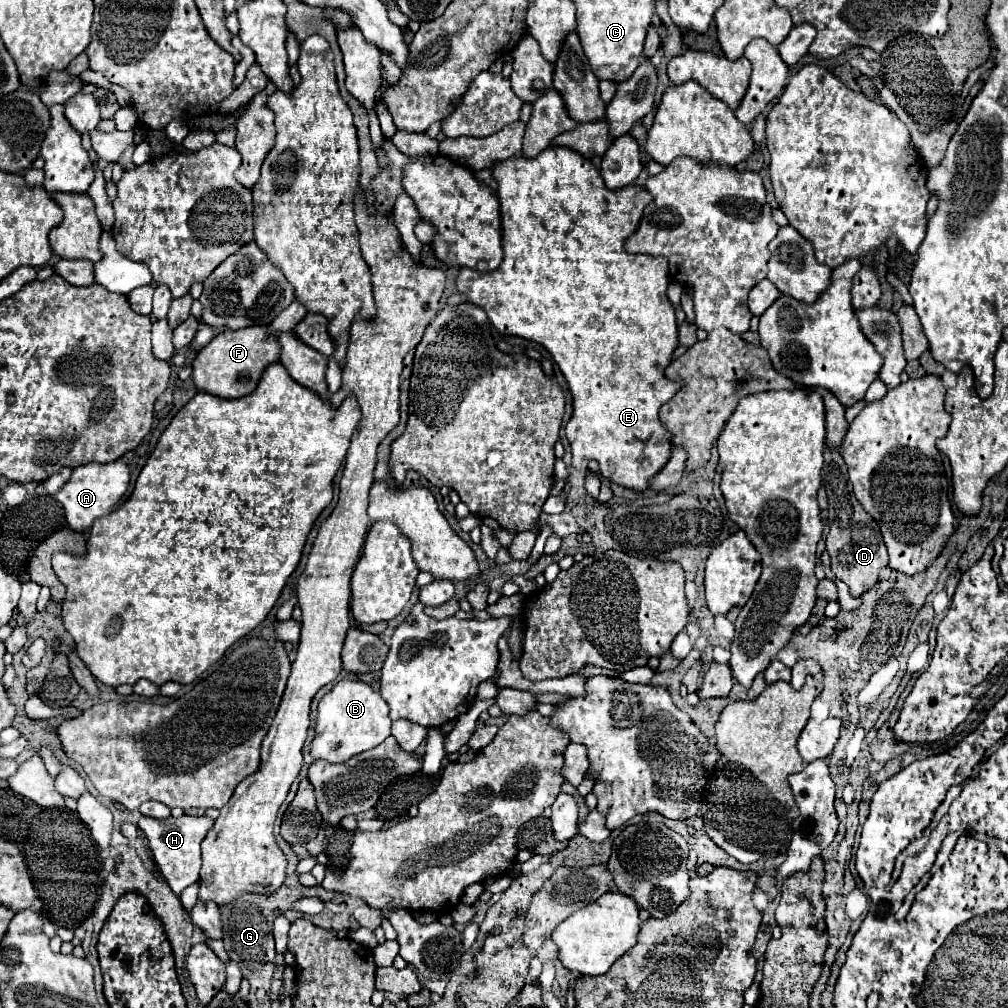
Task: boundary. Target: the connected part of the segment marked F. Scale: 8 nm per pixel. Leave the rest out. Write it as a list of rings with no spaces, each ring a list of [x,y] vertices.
[[[254,325],[238,331],[224,331],[216,335],[196,355],[196,359],[192,361],[192,379],[198,391],[206,391],[222,399],[238,399],[250,395],[256,389],[262,371],[278,361],[280,361],[278,339],[266,337],[266,327]]]

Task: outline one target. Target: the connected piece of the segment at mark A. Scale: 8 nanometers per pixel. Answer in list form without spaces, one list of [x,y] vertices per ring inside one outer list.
[[[116,459],[108,463],[90,461],[88,465],[80,465],[72,469],[70,481],[54,495],[54,499],[64,507],[70,529],[88,531],[98,517],[104,517],[114,509],[114,505],[126,493],[128,483],[130,483],[130,463],[128,461],[124,459]]]

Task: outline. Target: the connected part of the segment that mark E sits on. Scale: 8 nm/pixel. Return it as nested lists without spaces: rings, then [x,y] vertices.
[[[548,147],[544,149],[538,157],[534,159],[526,159],[526,157],[518,157],[518,159],[508,159],[502,163],[496,163],[492,167],[492,173],[498,181],[498,199],[500,199],[500,213],[502,213],[502,245],[504,245],[504,261],[498,269],[490,271],[490,273],[480,273],[474,269],[460,269],[460,275],[456,279],[458,291],[474,305],[486,309],[492,325],[506,335],[518,335],[530,341],[536,341],[540,345],[544,345],[552,357],[556,359],[562,375],[568,381],[572,399],[574,399],[574,413],[572,419],[566,425],[566,437],[572,445],[572,467],[578,471],[584,471],[590,459],[596,459],[600,465],[600,475],[608,481],[614,481],[616,485],[622,485],[626,489],[644,493],[650,489],[650,481],[652,477],[668,463],[670,459],[670,451],[672,451],[672,433],[660,423],[658,411],[660,407],[674,397],[680,389],[682,383],[664,379],[664,369],[670,365],[672,361],[672,353],[678,347],[678,325],[676,325],[676,317],[674,317],[674,307],[666,295],[666,287],[670,281],[668,275],[668,261],[664,257],[646,257],[646,255],[632,255],[626,253],[624,249],[624,241],[638,229],[644,207],[652,201],[652,195],[642,187],[642,185],[626,185],[618,191],[610,191],[604,185],[604,179],[600,175],[600,171],[580,153],[576,153],[574,149],[568,147]]]

